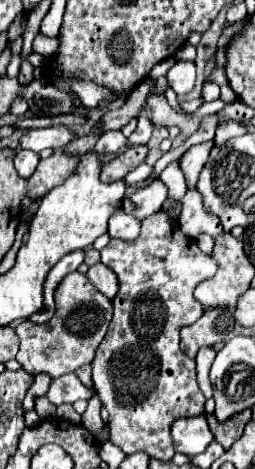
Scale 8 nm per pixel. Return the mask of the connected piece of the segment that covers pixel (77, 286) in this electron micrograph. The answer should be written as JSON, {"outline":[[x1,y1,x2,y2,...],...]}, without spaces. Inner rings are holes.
{"outline":[[79,271,63,277,55,291,55,303,57,311,51,321,37,325,27,319,17,325,17,337,21,341,17,361,31,375,49,373,51,377,61,377,65,373,77,371,85,363,91,363,113,315,111,301,103,297,103,293,99,293,99,289,95,289,91,281]]}

